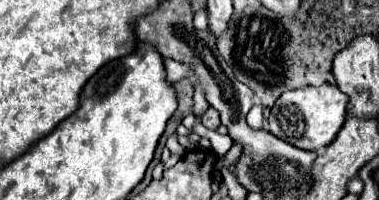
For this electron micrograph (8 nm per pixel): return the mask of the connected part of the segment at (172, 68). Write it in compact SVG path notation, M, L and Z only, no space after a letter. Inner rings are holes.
M166 58L166 72L168 72L170 82L178 82L178 80L190 76L190 68L186 68L186 64L178 64L172 58Z

